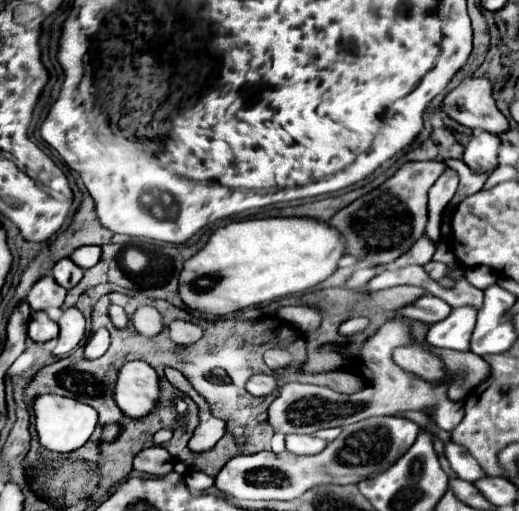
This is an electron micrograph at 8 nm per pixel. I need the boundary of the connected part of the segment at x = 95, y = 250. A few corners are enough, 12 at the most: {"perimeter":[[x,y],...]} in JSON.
{"perimeter":[[82,246],[70,260],[92,268],[100,260],[100,246]]}

